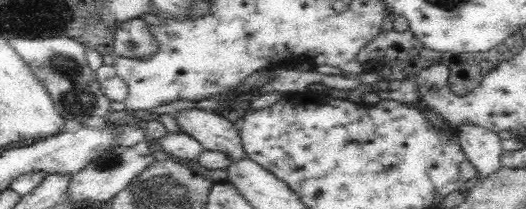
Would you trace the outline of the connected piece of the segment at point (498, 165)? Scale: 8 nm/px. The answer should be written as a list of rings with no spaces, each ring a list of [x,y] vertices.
[[[464,124],[456,130],[466,158],[476,168],[474,177],[482,181],[502,169],[504,151],[496,132]]]

